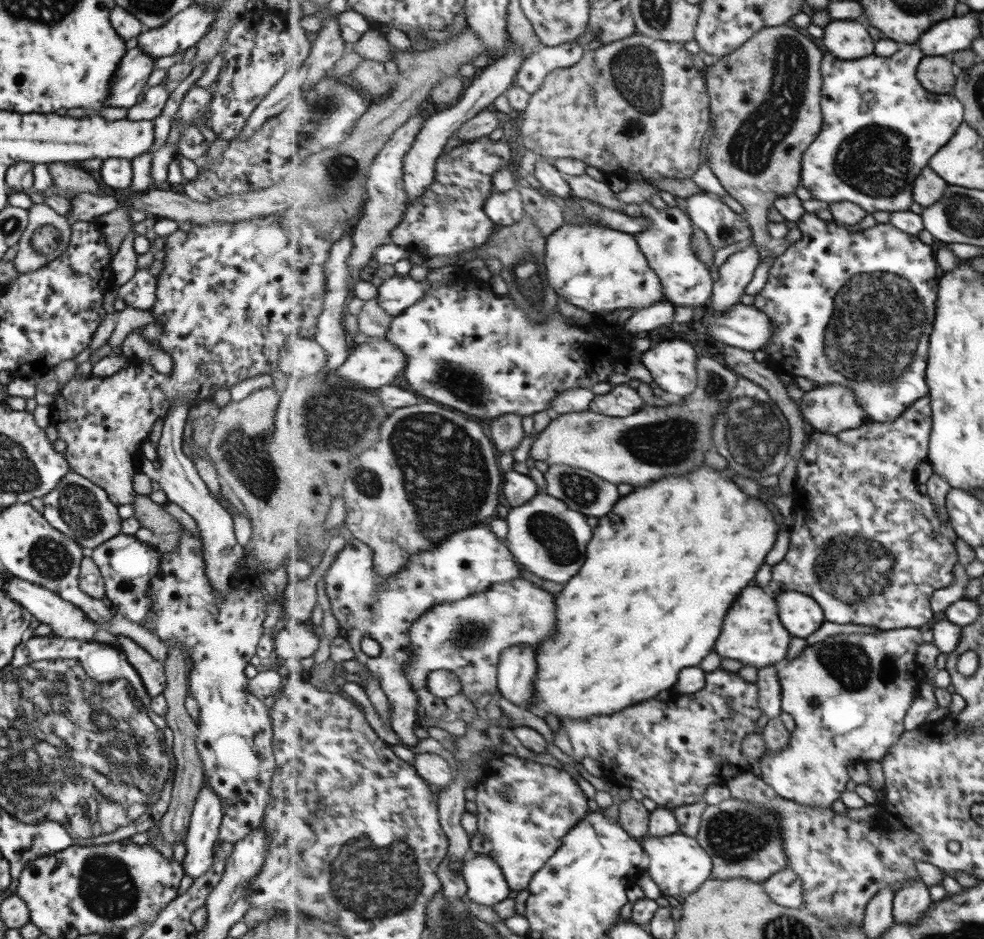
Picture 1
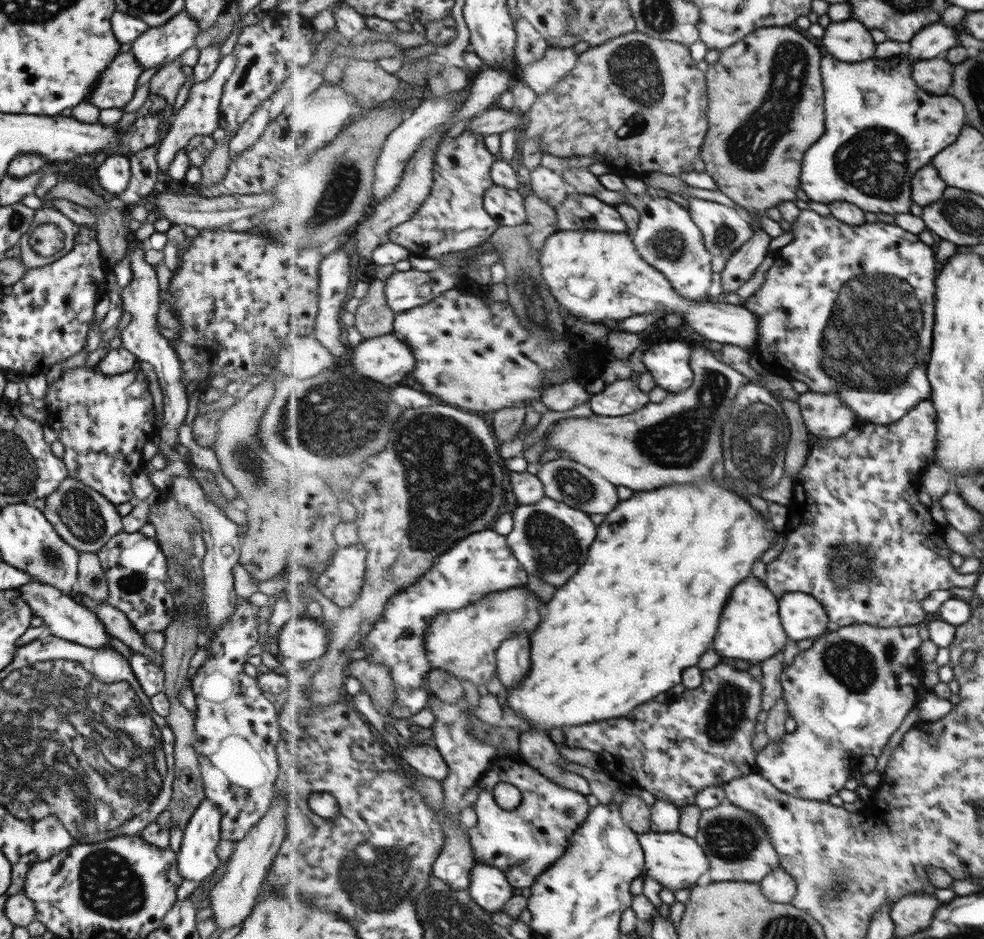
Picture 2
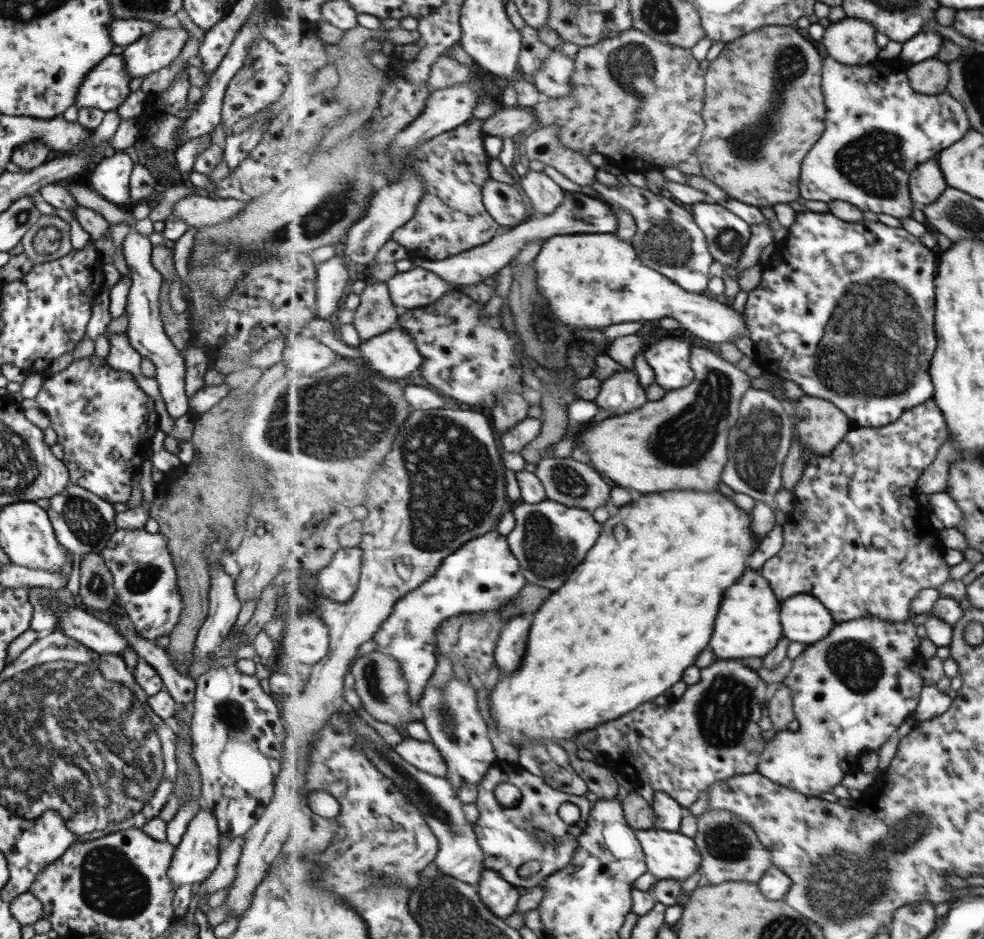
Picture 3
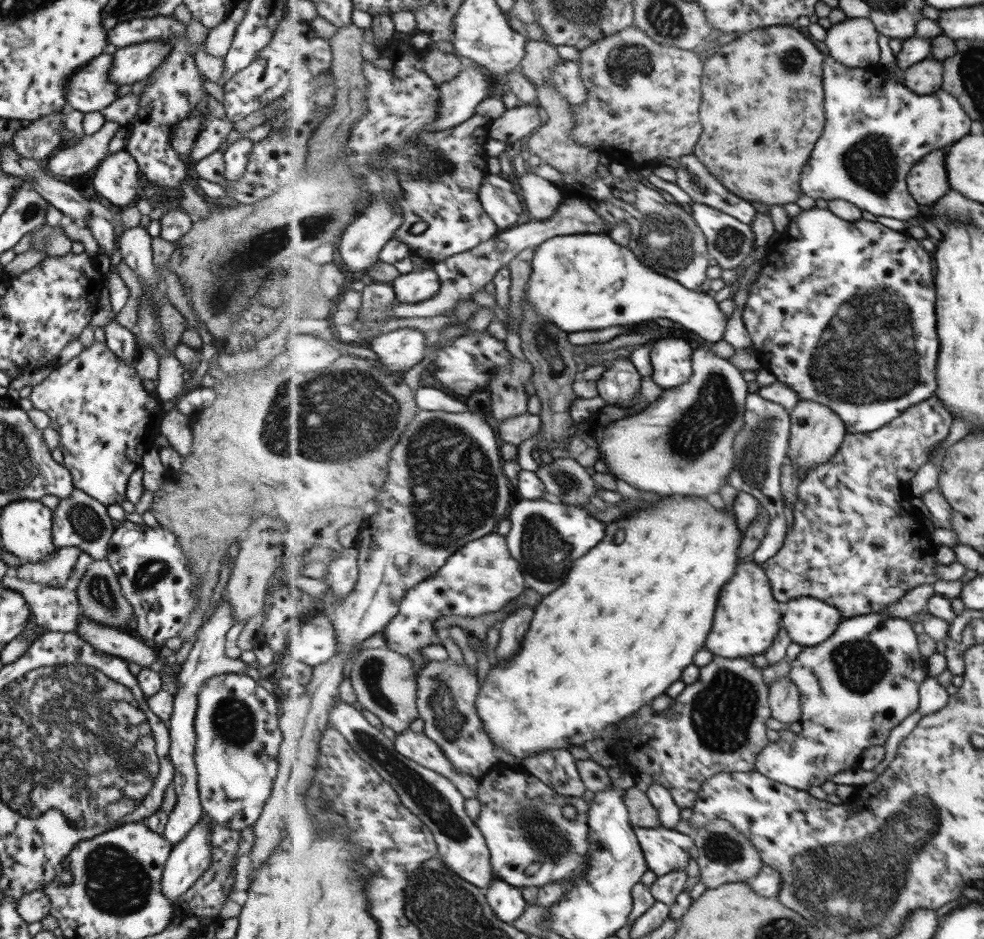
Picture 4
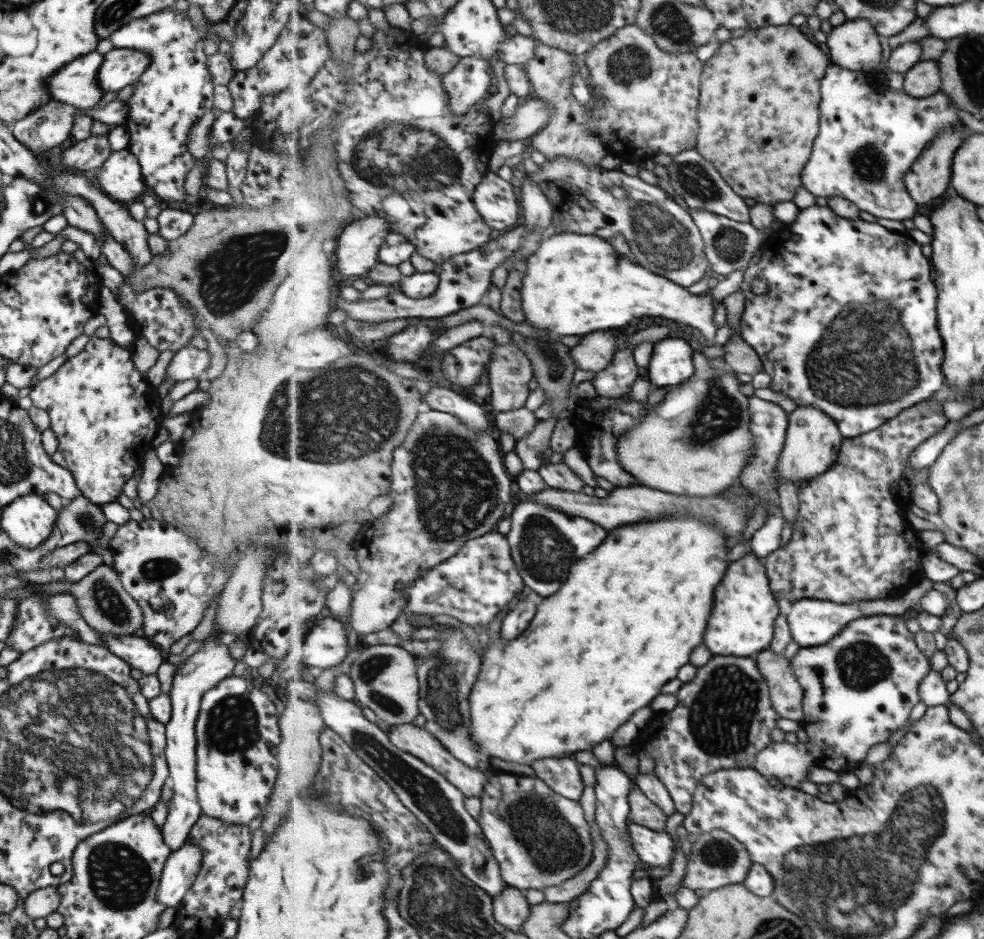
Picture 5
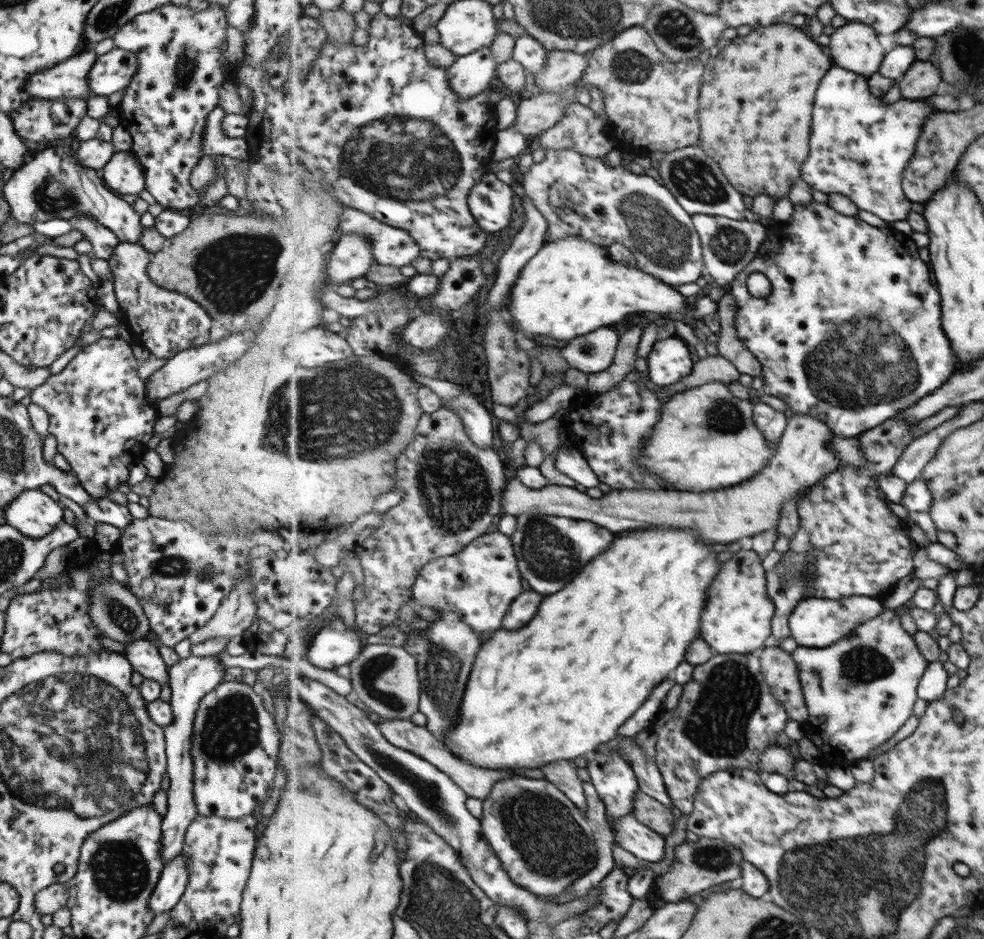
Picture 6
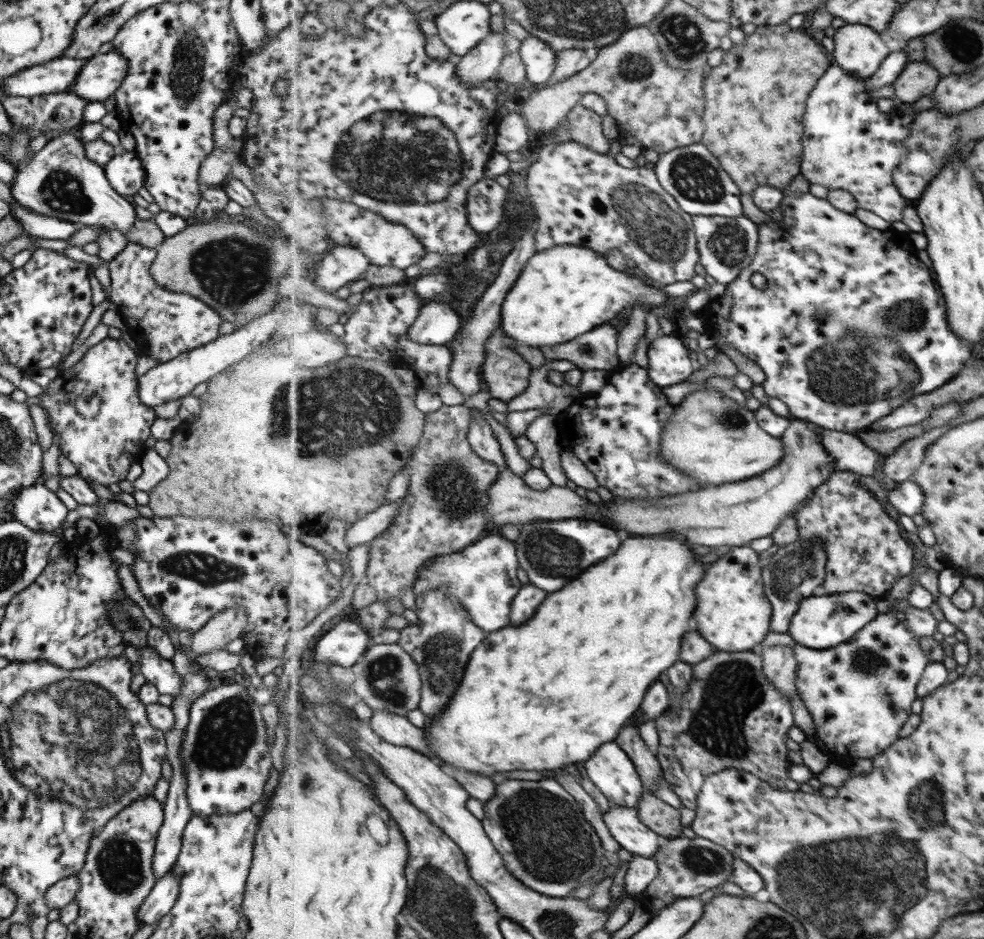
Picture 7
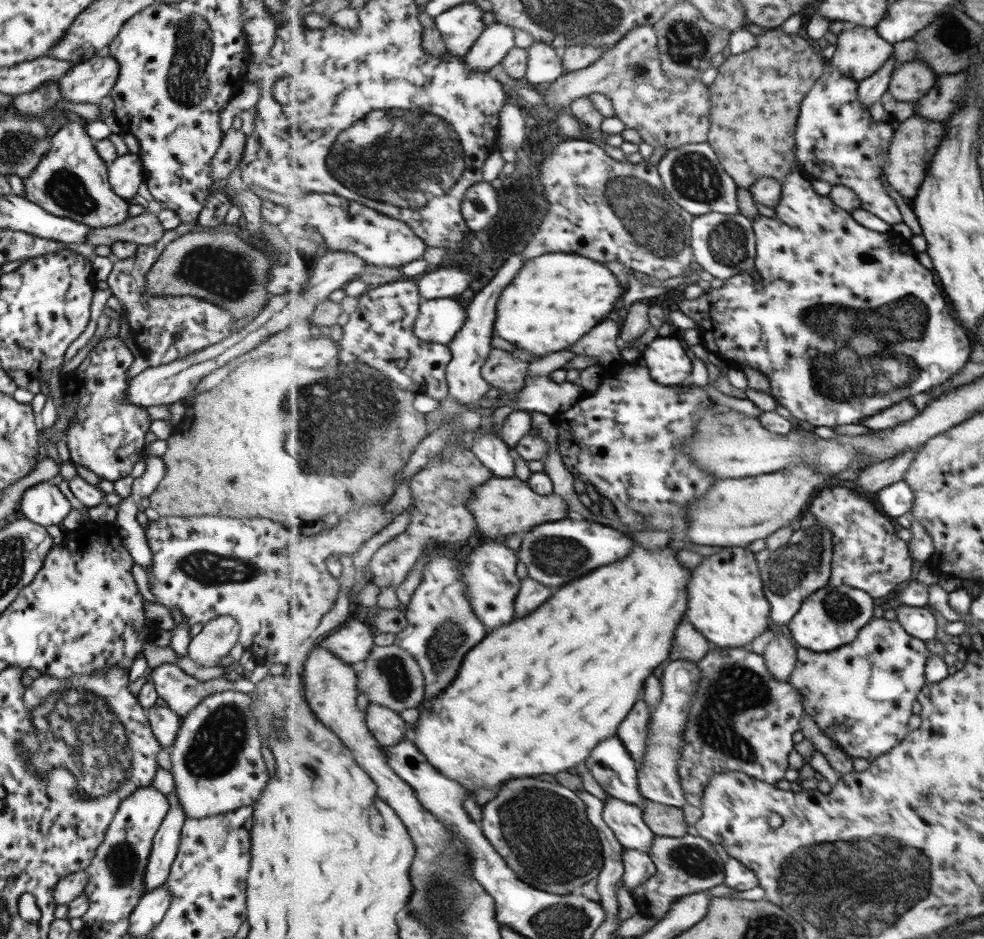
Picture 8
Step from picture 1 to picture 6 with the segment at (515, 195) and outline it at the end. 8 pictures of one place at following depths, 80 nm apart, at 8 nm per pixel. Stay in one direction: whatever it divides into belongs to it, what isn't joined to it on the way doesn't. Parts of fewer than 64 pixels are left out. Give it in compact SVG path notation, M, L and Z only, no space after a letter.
M487 172L470 192L469 204L481 230L487 233L507 228L513 220L513 190L495 173Z

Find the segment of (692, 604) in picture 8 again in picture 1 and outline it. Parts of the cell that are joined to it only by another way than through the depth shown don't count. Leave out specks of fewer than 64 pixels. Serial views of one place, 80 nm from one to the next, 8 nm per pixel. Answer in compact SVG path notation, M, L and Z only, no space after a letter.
M749 586L741 598L737 598L737 606L729 610L729 618L725 618L725 630L721 634L721 642L717 642L717 652L725 658L741 660L743 665L754 666L758 670L785 663L789 646L791 634L779 620L776 596L768 588L765 592L759 586Z

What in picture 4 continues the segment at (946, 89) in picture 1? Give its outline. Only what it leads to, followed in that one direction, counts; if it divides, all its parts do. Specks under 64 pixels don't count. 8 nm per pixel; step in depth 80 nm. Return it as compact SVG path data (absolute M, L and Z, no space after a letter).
M927 58L905 71L906 85L920 95L932 95L944 86L944 61Z

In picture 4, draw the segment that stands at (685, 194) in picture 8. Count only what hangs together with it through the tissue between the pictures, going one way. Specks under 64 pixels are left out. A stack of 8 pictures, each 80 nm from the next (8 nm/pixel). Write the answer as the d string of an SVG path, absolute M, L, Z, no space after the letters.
M694 154L679 159L675 170L675 184L692 199L692 204L708 204L737 220L752 225L757 219L757 210L751 202L733 194Z

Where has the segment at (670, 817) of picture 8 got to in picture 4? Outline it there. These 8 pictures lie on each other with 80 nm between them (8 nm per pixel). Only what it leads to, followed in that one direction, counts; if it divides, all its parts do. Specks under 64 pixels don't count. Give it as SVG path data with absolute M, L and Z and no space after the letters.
M631 788L631 790L627 792L627 796L625 796L625 804L629 806L630 821L634 827L657 828L662 826L660 811L657 810L657 807L651 802L647 792L643 793L639 788Z

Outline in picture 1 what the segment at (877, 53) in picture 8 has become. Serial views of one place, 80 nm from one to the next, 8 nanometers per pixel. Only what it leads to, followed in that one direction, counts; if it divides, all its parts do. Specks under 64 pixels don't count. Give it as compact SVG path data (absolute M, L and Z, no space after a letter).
M855 20L832 21L822 38L825 48L837 58L857 60L875 52L875 41L867 28Z

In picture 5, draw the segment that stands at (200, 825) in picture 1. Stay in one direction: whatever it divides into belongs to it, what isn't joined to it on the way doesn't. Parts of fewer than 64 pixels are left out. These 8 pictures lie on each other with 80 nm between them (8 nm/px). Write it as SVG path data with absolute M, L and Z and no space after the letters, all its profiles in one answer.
M186 841L177 850L170 851L162 866L156 899L166 907L176 908L195 880L201 859L202 852L195 848L193 842Z

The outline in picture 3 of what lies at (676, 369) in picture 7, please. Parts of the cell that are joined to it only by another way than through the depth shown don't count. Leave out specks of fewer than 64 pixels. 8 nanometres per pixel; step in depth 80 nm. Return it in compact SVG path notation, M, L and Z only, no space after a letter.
M663 340L643 350L647 362L656 374L656 383L665 391L679 390L695 380L695 372L689 364L691 346L682 340Z

